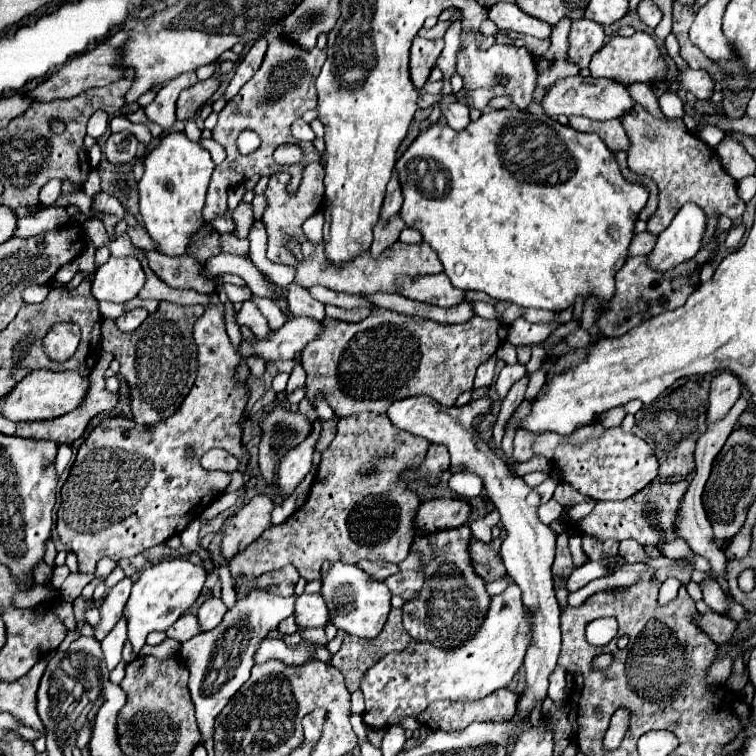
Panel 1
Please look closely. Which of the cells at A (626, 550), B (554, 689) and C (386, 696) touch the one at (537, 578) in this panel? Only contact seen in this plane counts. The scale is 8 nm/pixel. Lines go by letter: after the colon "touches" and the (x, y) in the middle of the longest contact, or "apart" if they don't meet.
A: apart
B: touches (548, 680)
C: touches (527, 617)

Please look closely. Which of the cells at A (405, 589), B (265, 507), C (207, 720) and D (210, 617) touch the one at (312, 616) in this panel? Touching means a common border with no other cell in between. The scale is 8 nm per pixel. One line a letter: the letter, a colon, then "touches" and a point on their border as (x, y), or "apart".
A: apart
B: apart
C: touches (293, 606)
D: apart

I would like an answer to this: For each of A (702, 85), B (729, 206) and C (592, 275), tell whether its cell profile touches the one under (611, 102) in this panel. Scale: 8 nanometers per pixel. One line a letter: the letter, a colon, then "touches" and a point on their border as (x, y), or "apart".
A: apart
B: touches (628, 110)
C: touches (549, 115)

